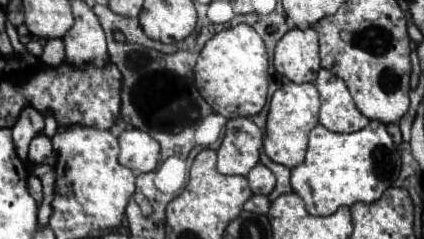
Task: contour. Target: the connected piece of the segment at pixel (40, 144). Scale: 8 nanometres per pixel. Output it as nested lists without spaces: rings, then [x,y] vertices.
[[[44,131],[38,133],[30,141],[28,161],[30,163],[46,163],[46,165],[54,165],[56,163],[56,155],[54,155],[54,149],[52,149],[52,141],[50,141],[50,137]]]

